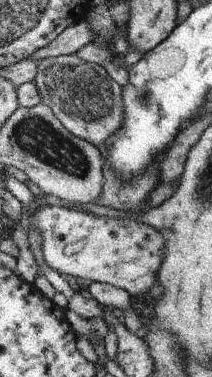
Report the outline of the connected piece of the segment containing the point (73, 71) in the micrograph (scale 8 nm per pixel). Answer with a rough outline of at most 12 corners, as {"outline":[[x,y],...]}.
{"outline":[[76,54],[34,84],[66,130],[97,146],[124,122],[122,88]]}

